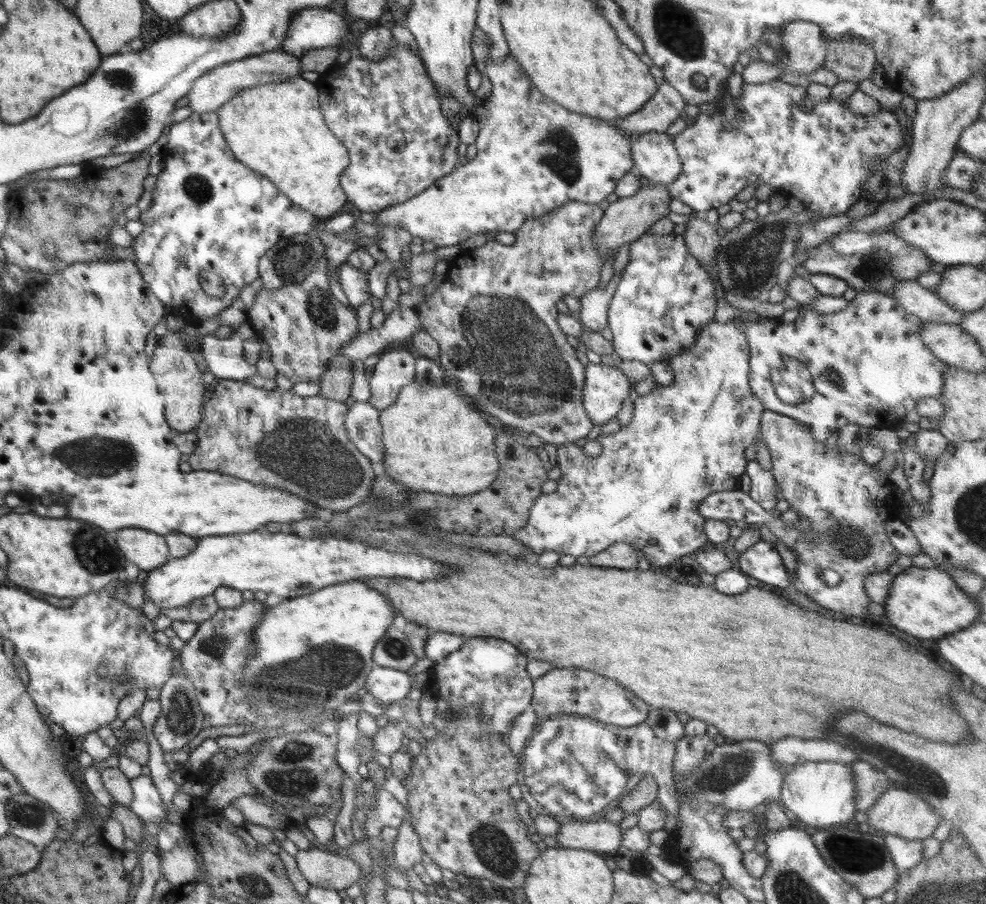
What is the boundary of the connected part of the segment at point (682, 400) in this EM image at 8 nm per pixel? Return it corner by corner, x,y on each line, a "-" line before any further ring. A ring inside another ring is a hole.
733,319
728,323
720,323
716,320
708,323
704,330
700,331
696,338
693,340
692,346
682,349
679,353
672,355
668,360
668,366
674,370
674,381
668,386
656,385
648,394
644,396
637,396
633,401
634,403
634,418
630,420
630,423
622,427
618,432
609,434
608,436
599,436
596,438
602,445
603,451
598,457
588,457
583,451
583,446
577,446
576,443
568,443
562,445
557,450
557,458
555,460
556,465
562,471
562,477
557,480
558,487
556,491
549,494
541,494
532,505
529,512
528,522
520,530
517,530
512,535
517,541
520,541
525,547
529,548
529,552
526,552
521,556
510,556
505,552
493,552
490,550
483,550
486,553
490,553
492,556
496,556
494,560
500,562
500,564
520,564
520,562
535,561
537,557
544,552
557,552
560,556
564,554
571,554
572,556
587,556
591,557
599,552
602,552
605,548
608,548
614,543
626,543
633,546
637,552
638,548
643,550
644,556
648,559
651,565
661,567
663,570
673,562
673,560
686,556
691,552
698,552
699,548
702,548
709,540
704,534
704,518
699,513
698,505
709,494
718,491
734,491
739,488
739,483
742,474
745,473
747,467
747,461
744,457
744,450
754,443
758,438
759,424
761,422
762,414
764,414
763,404
758,400
751,391
749,385
749,346
746,340
746,335
743,333
743,324
739,324
740,320

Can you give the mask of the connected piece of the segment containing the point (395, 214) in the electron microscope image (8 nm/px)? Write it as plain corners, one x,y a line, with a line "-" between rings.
511,53
502,62
492,62
488,60
486,63
486,76
492,83
492,94
486,100
482,101
480,107
475,107
472,115
477,118
479,124
479,134
475,141
478,154
470,161
464,161
450,175
444,176
436,183
430,185
426,190
414,196
406,202
392,206
386,210
376,213
377,225
392,225
393,227
404,227
413,237
418,236
424,241
433,242
437,247
458,245
473,234
482,234
489,231
492,232
514,232
517,231
522,223
526,220
538,218
542,214
550,214
552,210
556,210
558,206
564,206
568,202
586,202
586,204
599,204
603,200
607,200
609,204
616,202
619,199
615,193
618,180
623,178
628,172
634,171
634,162
632,161
632,139
634,135
626,135
615,125
615,121
608,121
598,117
588,116
582,113
577,113
560,104
556,104
552,99
541,94
541,92
533,87
532,81
528,75
522,70
518,61
511,56

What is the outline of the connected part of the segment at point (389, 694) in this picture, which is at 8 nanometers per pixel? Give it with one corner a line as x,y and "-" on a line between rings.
384,666
374,667
368,674
364,688
380,703
393,703
406,698
413,686
408,672

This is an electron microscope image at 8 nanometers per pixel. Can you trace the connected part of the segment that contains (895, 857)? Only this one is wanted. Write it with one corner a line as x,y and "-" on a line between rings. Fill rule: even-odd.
885,833
883,841
898,873
903,873
924,860
922,854
923,839
908,840
896,834

